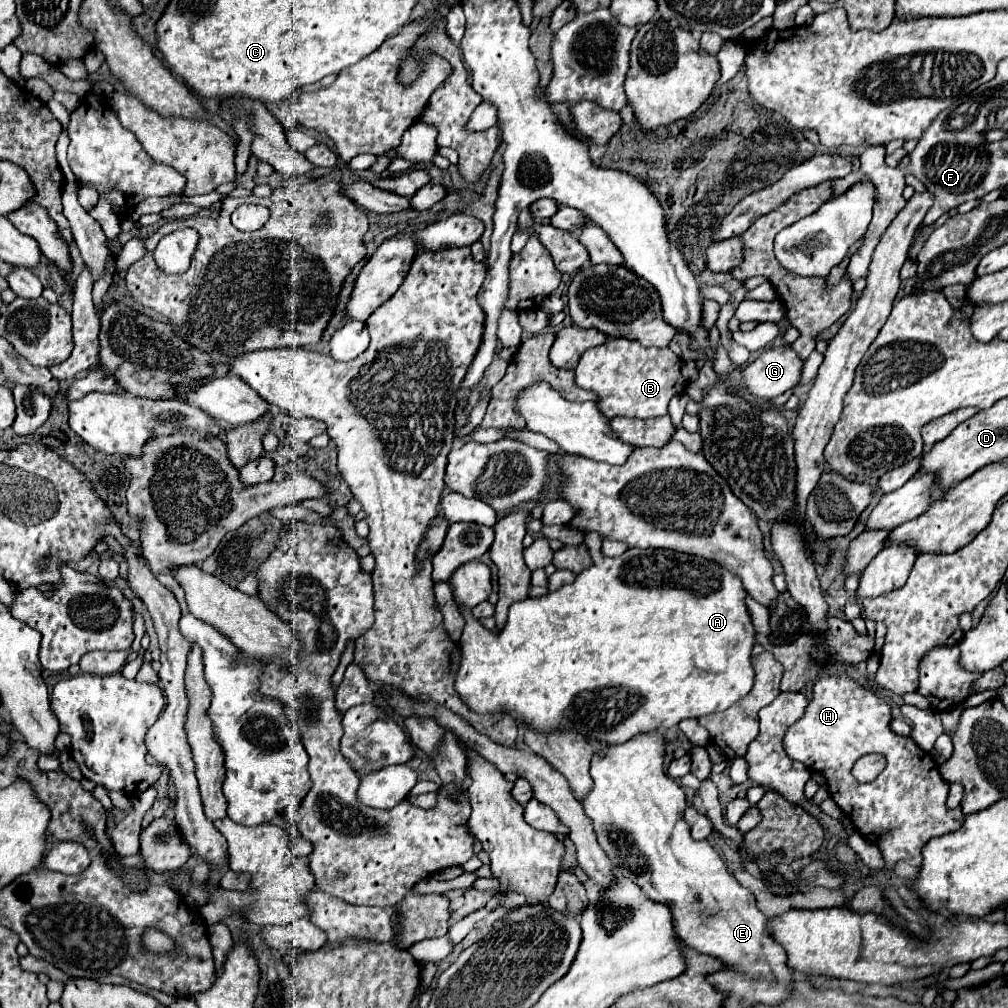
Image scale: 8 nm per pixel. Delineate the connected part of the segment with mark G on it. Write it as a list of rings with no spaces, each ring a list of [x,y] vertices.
[[[789,347],[763,351],[743,369],[743,387],[759,399],[775,399],[801,381],[803,359]]]

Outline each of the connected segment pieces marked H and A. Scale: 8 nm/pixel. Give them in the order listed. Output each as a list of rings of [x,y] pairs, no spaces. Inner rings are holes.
[[[821,675],[813,683],[807,711],[795,725],[787,729],[783,737],[783,747],[791,759],[801,761],[807,769],[825,777],[831,799],[851,819],[855,829],[869,843],[881,849],[885,859],[885,869],[893,871],[897,861],[909,861],[911,865],[921,867],[923,863],[921,849],[925,847],[925,843],[933,837],[957,831],[963,825],[965,815],[961,813],[961,807],[947,809],[945,803],[949,795],[949,785],[943,781],[935,759],[923,749],[919,749],[911,737],[901,737],[893,733],[889,723],[891,723],[891,707],[873,691],[865,689],[861,683],[857,683],[847,675]],[[869,753],[881,753],[887,759],[887,765],[873,783],[861,785],[851,775],[851,769],[859,757]]]
[[[587,533],[584,543],[588,547],[589,554],[593,557],[593,565],[583,569],[577,579],[571,585],[563,585],[559,591],[553,591],[545,597],[537,599],[525,599],[519,603],[513,603],[509,609],[509,619],[503,631],[493,633],[487,631],[479,619],[473,617],[471,609],[463,611],[465,629],[461,635],[461,649],[463,659],[457,673],[455,689],[459,697],[467,703],[467,707],[475,713],[499,713],[509,711],[519,721],[527,723],[529,727],[549,733],[553,729],[575,729],[583,733],[585,737],[591,737],[599,743],[625,743],[637,733],[651,733],[675,727],[679,721],[687,717],[703,717],[715,711],[725,711],[735,701],[745,697],[753,687],[753,663],[751,663],[751,649],[755,645],[755,629],[751,623],[751,615],[745,605],[745,589],[737,575],[727,573],[723,565],[717,565],[717,585],[715,585],[715,563],[707,561],[697,555],[669,551],[669,549],[639,549],[633,547],[625,551],[619,557],[605,557],[601,552],[602,538],[596,533]]]

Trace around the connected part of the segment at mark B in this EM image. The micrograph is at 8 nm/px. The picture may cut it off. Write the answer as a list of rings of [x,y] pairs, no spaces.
[[[611,337],[607,339],[607,343],[583,353],[575,369],[575,383],[577,387],[595,391],[599,395],[599,409],[607,419],[663,417],[667,415],[667,405],[671,397],[675,393],[685,391],[687,387],[681,375],[681,357],[677,357],[669,347],[647,349],[637,341],[611,339]]]

